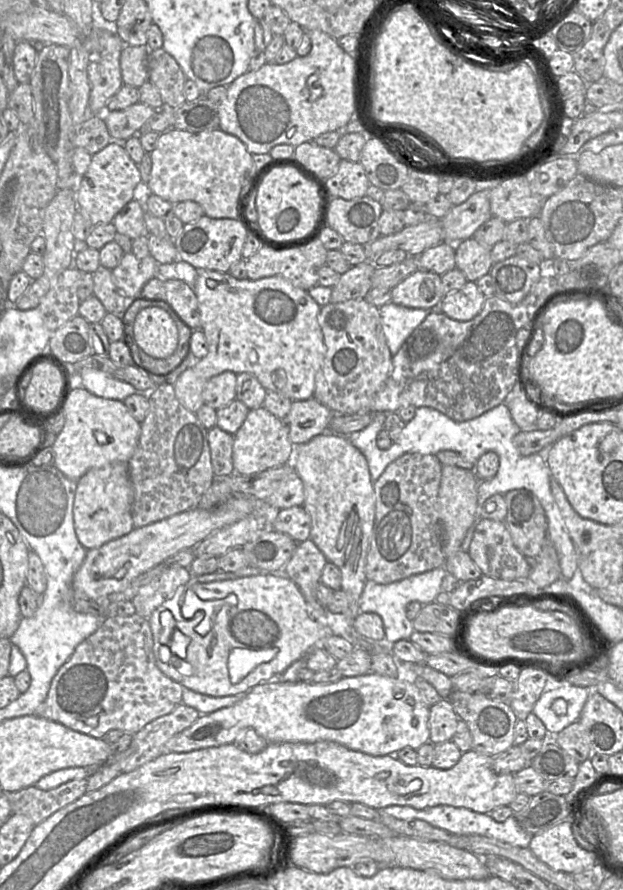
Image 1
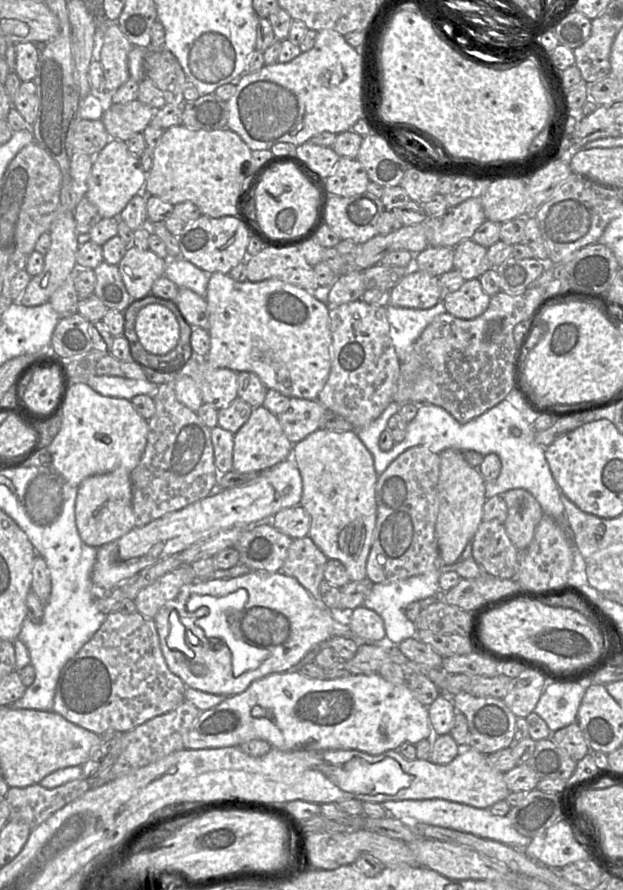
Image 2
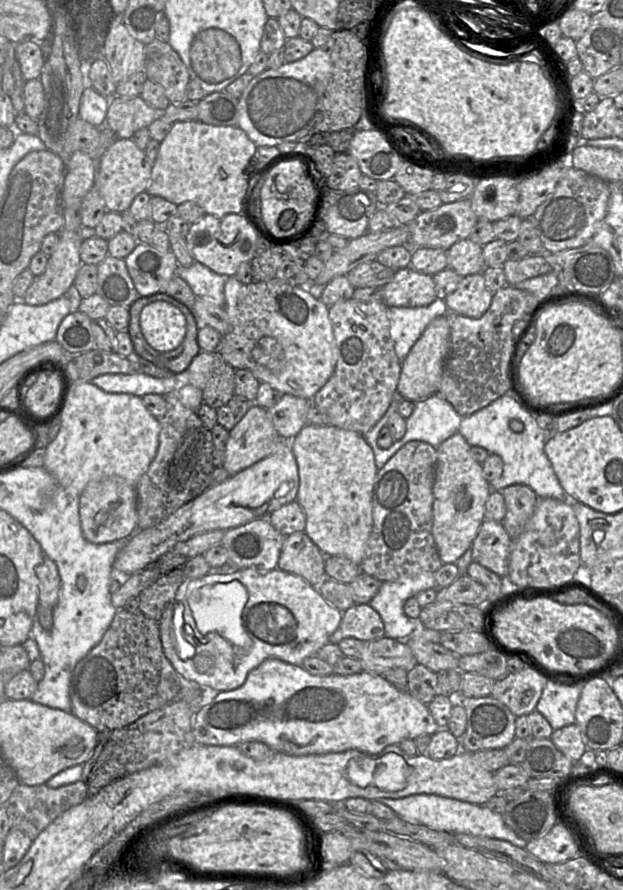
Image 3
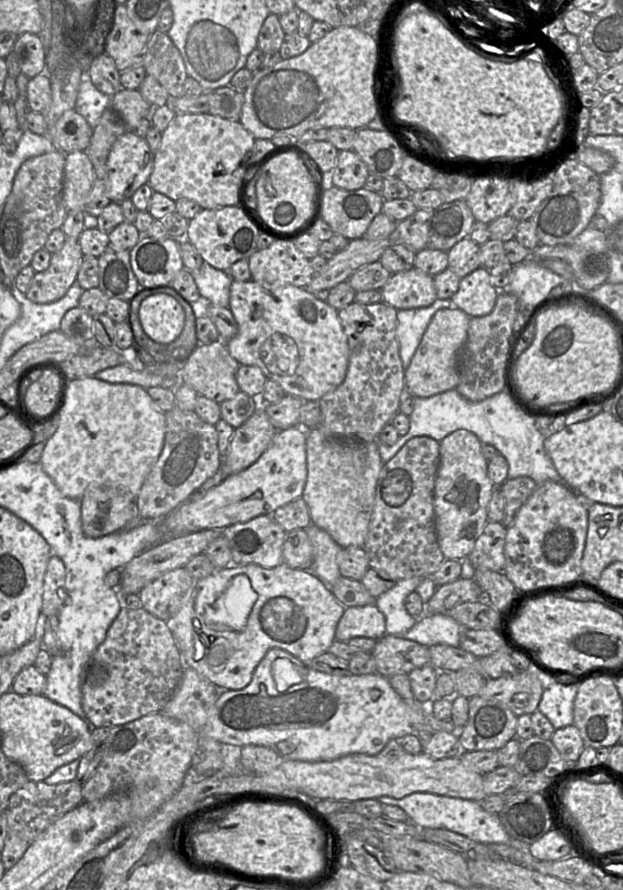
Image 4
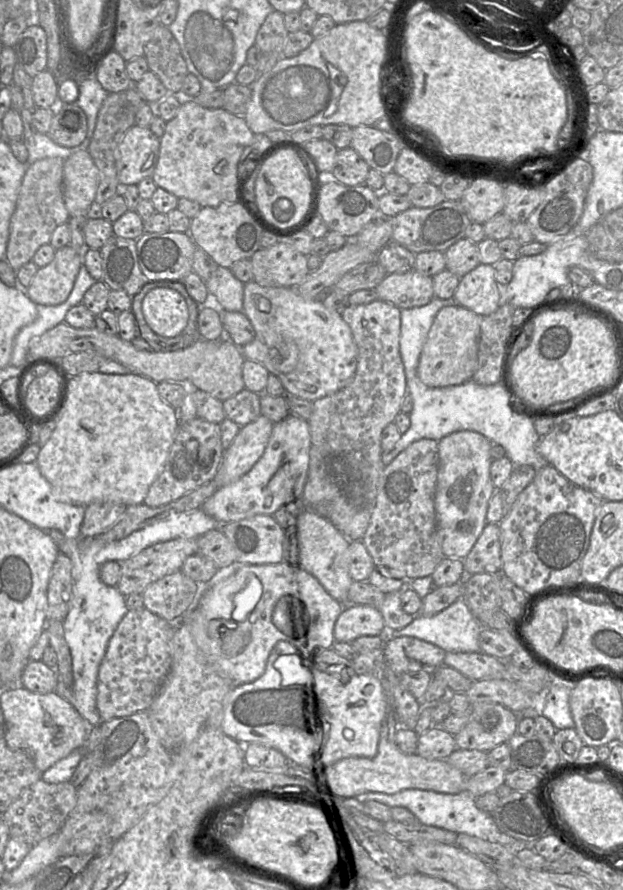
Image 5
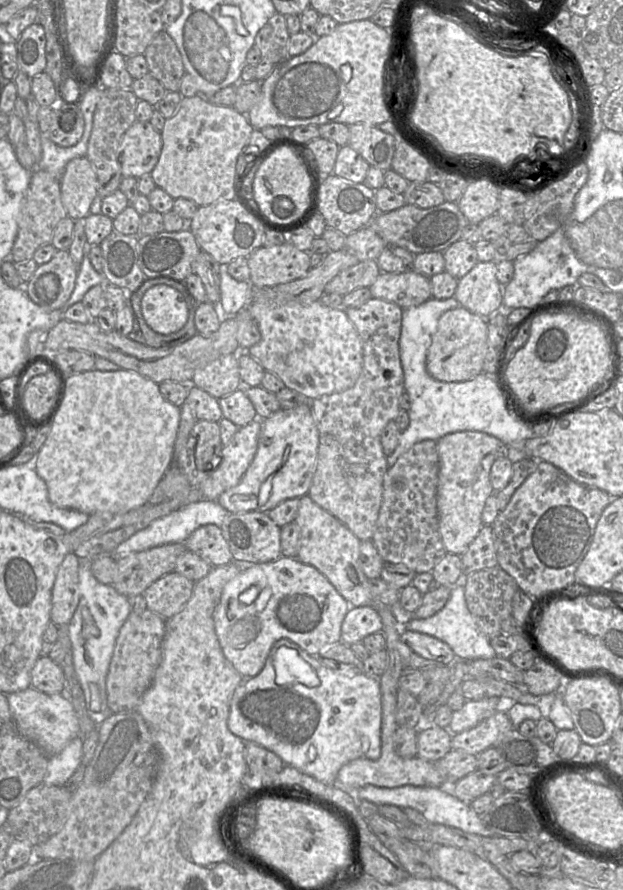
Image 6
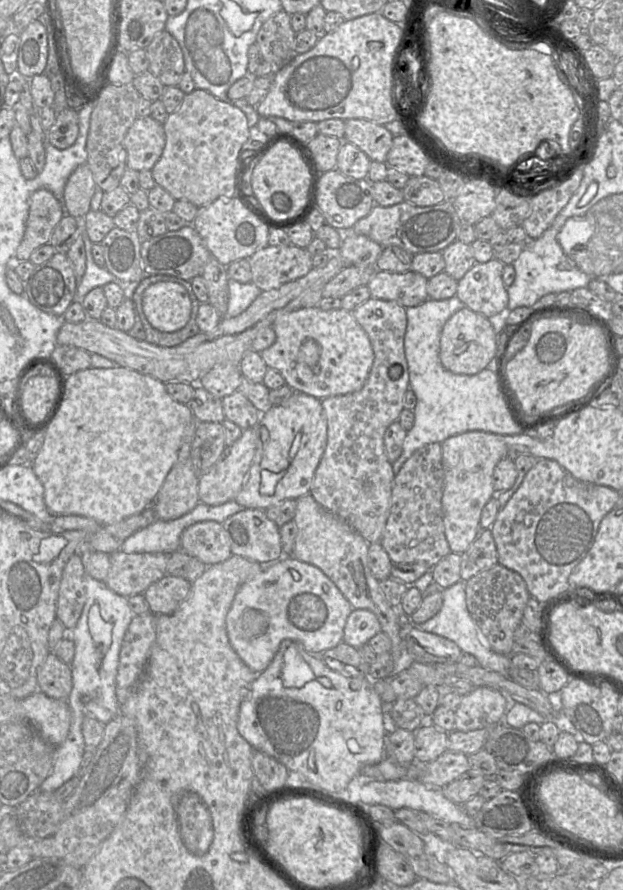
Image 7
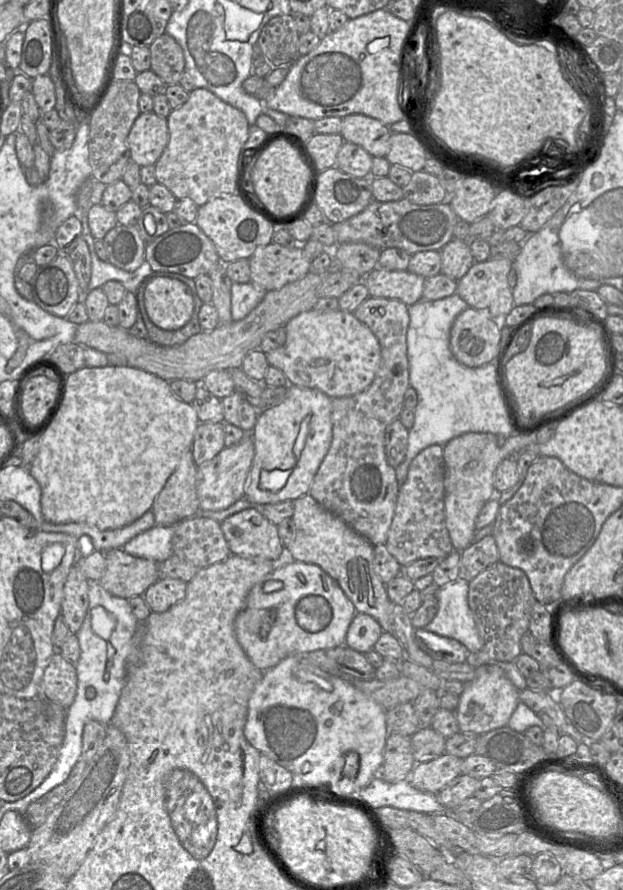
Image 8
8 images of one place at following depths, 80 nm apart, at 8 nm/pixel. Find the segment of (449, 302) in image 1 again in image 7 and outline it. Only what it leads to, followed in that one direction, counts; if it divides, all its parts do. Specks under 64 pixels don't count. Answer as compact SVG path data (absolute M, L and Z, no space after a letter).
M492 258L488 262L476 262L465 275L458 280L456 296L466 307L491 320L499 320L508 310L508 293L502 273L505 264Z

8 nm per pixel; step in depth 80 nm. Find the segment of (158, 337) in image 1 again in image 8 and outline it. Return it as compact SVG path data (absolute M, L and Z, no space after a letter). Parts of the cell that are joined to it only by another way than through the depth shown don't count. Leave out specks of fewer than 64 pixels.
M148 278L145 309L150 320L164 330L178 330L191 319L194 300L190 288L178 279Z

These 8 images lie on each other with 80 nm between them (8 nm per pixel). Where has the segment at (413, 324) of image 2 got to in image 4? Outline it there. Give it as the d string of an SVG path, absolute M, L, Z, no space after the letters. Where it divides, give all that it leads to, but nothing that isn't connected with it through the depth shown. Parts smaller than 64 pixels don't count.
M436 299L428 307L397 311L397 330L400 358L406 369L421 342L421 339L434 314L445 308L454 307L451 299Z

